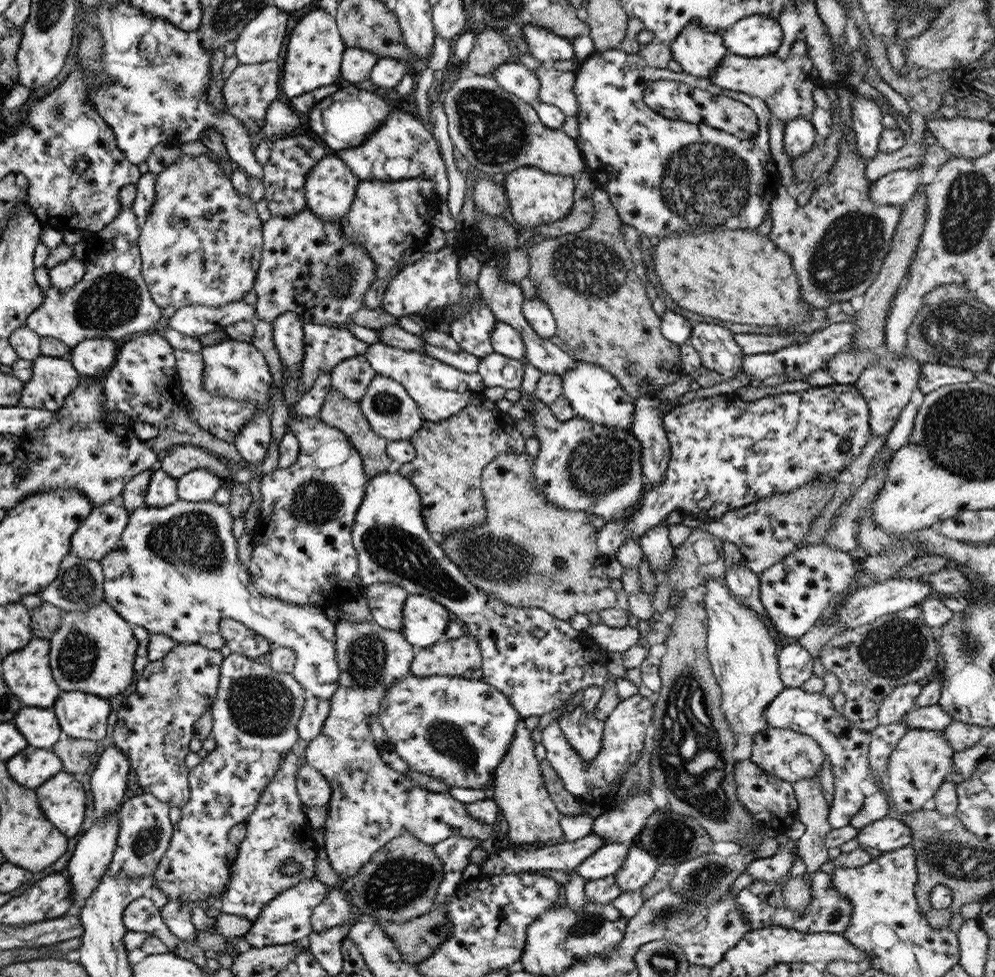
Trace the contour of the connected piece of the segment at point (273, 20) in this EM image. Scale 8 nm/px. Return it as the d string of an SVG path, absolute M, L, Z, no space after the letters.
M274 5L265 6L245 25L234 42L237 64L259 64L275 60L285 36L288 14Z

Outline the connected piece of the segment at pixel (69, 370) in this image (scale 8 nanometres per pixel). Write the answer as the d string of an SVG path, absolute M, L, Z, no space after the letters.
M40 355L31 364L32 376L23 383L20 405L54 412L81 377L67 357L62 359Z

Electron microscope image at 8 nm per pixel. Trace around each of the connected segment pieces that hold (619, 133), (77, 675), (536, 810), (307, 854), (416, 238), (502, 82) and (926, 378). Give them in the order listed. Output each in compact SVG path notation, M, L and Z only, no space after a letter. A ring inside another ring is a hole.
M618 48L594 51L587 58L580 60L573 71L571 90L577 99L575 117L578 121L578 136L574 140L585 161L584 172L593 179L597 188L603 189L609 195L609 200L623 224L656 240L673 232L696 234L709 228L755 230L763 222L780 184L775 160L771 157L767 145L767 126L771 115L763 100L747 96L743 92L723 90L711 81L707 82L705 78L697 78L683 71L673 72L666 68L647 66L638 53L627 54ZM657 79L699 84L699 88L711 94L741 101L757 116L757 136L753 136L751 140L739 140L706 124L669 120L655 114L642 101L642 94L643 89Z
M103 600L85 611L65 611L58 628L48 639L48 665L60 691L79 691L104 699L121 694L133 680L133 660L137 648L132 628Z
M519 717L515 724L513 740L509 742L505 756L497 764L492 786L492 799L498 810L503 812L505 822L507 822L508 832L505 842L509 846L523 847L525 844L549 842L549 840L557 840L562 837L559 827L561 816L543 786L538 760L534 756L531 731L525 727L523 718Z
M289 751L277 765L269 783L263 787L255 808L247 815L245 837L238 845L237 857L232 860L230 882L219 896L221 913L241 916L253 923L260 917L262 909L278 895L301 882L316 878L315 860L319 847L314 842L312 828L307 826L296 791L295 773L299 766L299 758ZM287 862L299 864L300 872L297 875L280 874L280 866Z
M411 178L396 181L380 181L377 179L360 180L349 210L343 217L344 229L353 241L361 245L369 259L375 262L375 280L363 294L362 308L381 308L381 299L388 285L388 272L397 265L399 257L411 249L422 250L433 226L434 207L440 201L435 193L433 180L427 178Z
M507 62L497 66L488 76L493 77L503 90L510 92L527 104L538 104L539 79L532 70L520 63Z
M923 363L920 366L918 389L923 395L949 384L962 384L975 380L977 373L964 370L959 366L947 366L939 363Z

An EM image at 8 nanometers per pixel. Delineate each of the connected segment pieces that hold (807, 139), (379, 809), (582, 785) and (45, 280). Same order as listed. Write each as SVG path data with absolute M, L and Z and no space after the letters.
M797 117L784 123L782 137L783 149L792 159L815 144L815 129L807 118Z
M339 619L334 623L334 649L339 669L338 685L329 698L328 715L321 725L317 737L305 745L305 763L316 768L329 783L331 794L325 809L325 843L323 848L333 871L342 878L351 880L357 870L382 848L389 840L407 832L424 844L431 846L445 841L449 836L475 838L482 846L489 846L495 838L494 825L477 822L467 816L465 804L457 802L447 793L432 792L421 788L407 776L390 768L381 761L380 747L368 729L368 715L377 716L379 701L383 693L401 677L410 674L409 665L416 649L401 633L380 628L375 622L347 622Z
M638 693L620 700L615 708L605 718L603 723L603 736L601 736L601 750L599 754L583 762L579 754L571 748L559 730L557 716L552 716L541 727L541 744L545 748L545 760L556 772L561 784L567 792L585 800L590 794L596 796L603 794L615 777L623 780L624 772L632 766L643 752L646 739L649 739L652 724L652 699L638 695Z
M134 185L123 186L119 192L119 214L94 234L97 251L86 256L80 281L67 289L51 287L48 270L41 265L33 269L37 286L43 291L43 302L35 308L24 325L35 334L61 341L71 351L76 344L90 338L123 341L127 334L157 330L163 322L160 308L155 306L140 274L140 254L137 239L140 227L131 212L136 193Z

